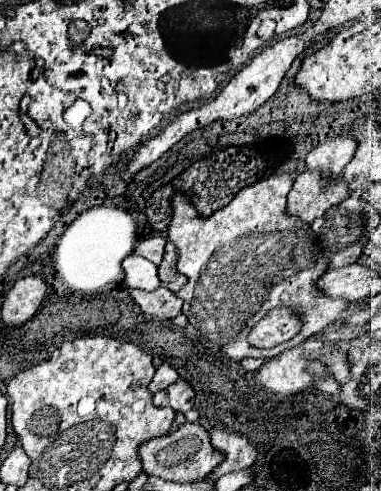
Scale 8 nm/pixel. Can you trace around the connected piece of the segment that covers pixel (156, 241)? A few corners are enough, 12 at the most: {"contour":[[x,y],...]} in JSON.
{"contour":[[151,235],[135,247],[135,253],[163,261],[165,235]]}

